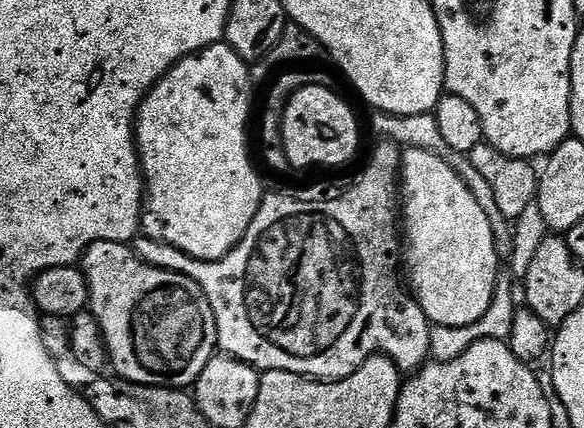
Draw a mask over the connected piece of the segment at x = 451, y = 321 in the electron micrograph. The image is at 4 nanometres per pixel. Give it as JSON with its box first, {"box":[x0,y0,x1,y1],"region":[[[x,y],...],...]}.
{"box":[401,147,501,327],"region":[[[412,147],[403,151],[403,166],[401,168],[401,259],[405,264],[405,279],[409,284],[409,290],[415,296],[415,300],[421,305],[428,319],[436,327],[464,327],[473,325],[473,321],[481,321],[485,313],[491,308],[495,300],[497,288],[495,282],[499,279],[499,266],[501,260],[495,248],[494,231],[490,228],[489,217],[485,215],[473,193],[466,187],[465,181],[445,161],[441,161],[439,155],[429,153],[425,149]]]}

